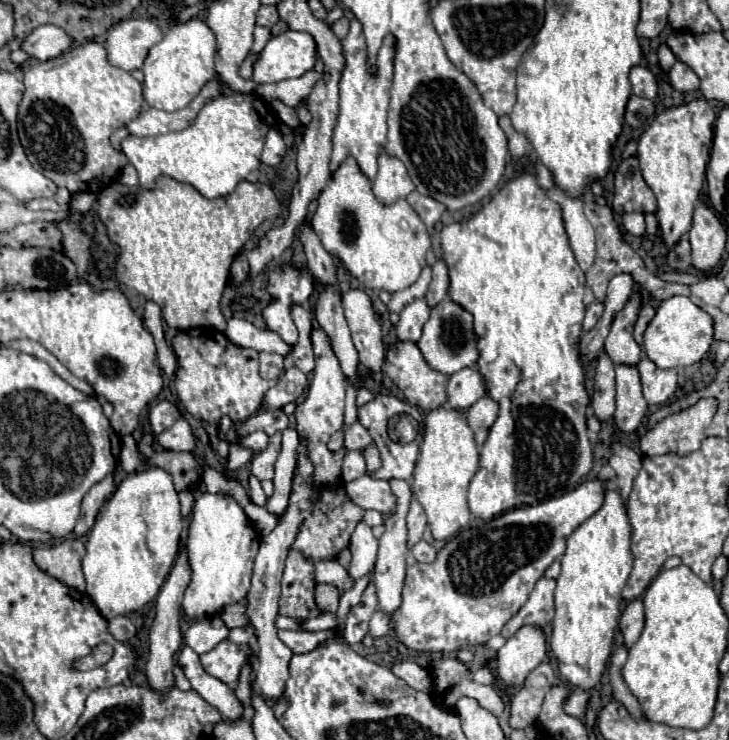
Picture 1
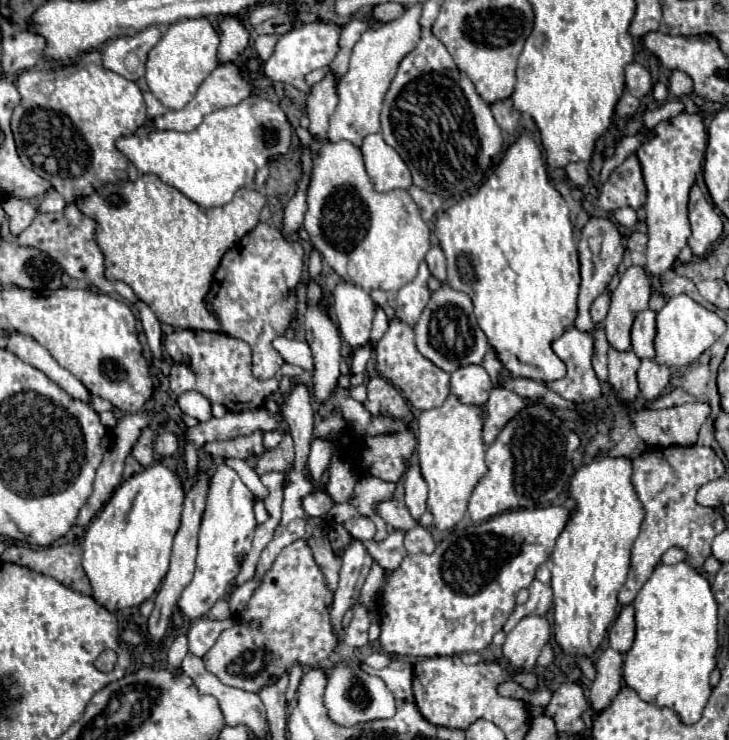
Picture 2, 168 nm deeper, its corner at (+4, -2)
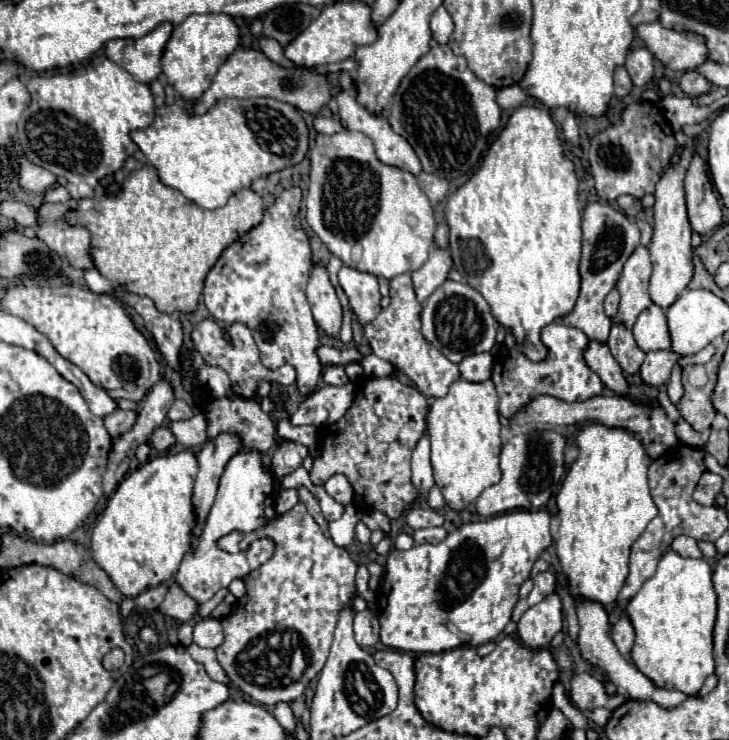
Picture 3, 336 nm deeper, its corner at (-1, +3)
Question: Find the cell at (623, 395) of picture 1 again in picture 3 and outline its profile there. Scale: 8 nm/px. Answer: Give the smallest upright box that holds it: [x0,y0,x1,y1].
[607,324,645,374]

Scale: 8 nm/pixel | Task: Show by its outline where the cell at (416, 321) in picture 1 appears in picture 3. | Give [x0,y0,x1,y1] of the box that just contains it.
[413,248,453,302]

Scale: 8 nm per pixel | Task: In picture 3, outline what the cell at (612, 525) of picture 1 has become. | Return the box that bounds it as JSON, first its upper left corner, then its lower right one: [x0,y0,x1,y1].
[555,422,657,610]

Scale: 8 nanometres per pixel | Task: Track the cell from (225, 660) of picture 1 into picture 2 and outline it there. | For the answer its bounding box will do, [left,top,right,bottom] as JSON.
[202,539,338,693]

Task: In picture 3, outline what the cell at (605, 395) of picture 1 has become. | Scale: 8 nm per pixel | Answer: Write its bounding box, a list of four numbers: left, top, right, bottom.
[561,200,641,342]

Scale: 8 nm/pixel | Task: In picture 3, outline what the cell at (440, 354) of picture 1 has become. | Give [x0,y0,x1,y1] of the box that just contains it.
[421,280,499,364]

